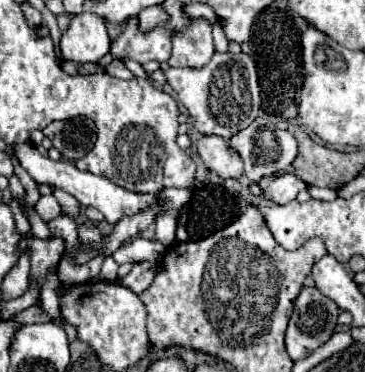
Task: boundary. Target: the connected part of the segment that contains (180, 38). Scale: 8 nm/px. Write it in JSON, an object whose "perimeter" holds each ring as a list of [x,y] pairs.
{"perimeter":[[[195,20],[191,26],[175,34],[173,38],[173,52],[169,58],[171,68],[203,68],[211,56],[215,54],[215,44],[211,36],[211,26],[203,24],[207,20]]]}

